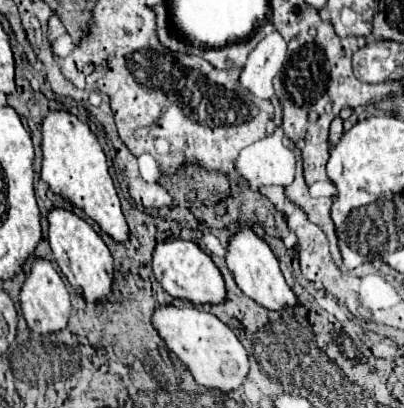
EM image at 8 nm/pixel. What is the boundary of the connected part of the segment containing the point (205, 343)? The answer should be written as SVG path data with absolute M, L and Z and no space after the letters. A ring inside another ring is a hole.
M164 305L154 311L154 327L166 341L166 347L188 367L194 381L208 389L236 391L248 375L248 353L234 331L216 315L196 307Z

